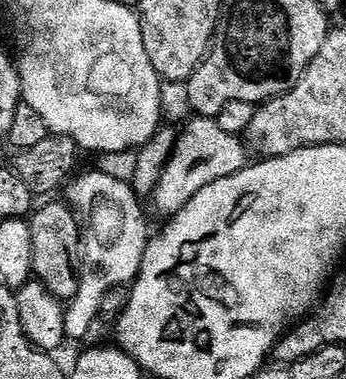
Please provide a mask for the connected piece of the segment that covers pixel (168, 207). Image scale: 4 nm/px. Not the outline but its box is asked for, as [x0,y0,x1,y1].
[151,116,246,219]

